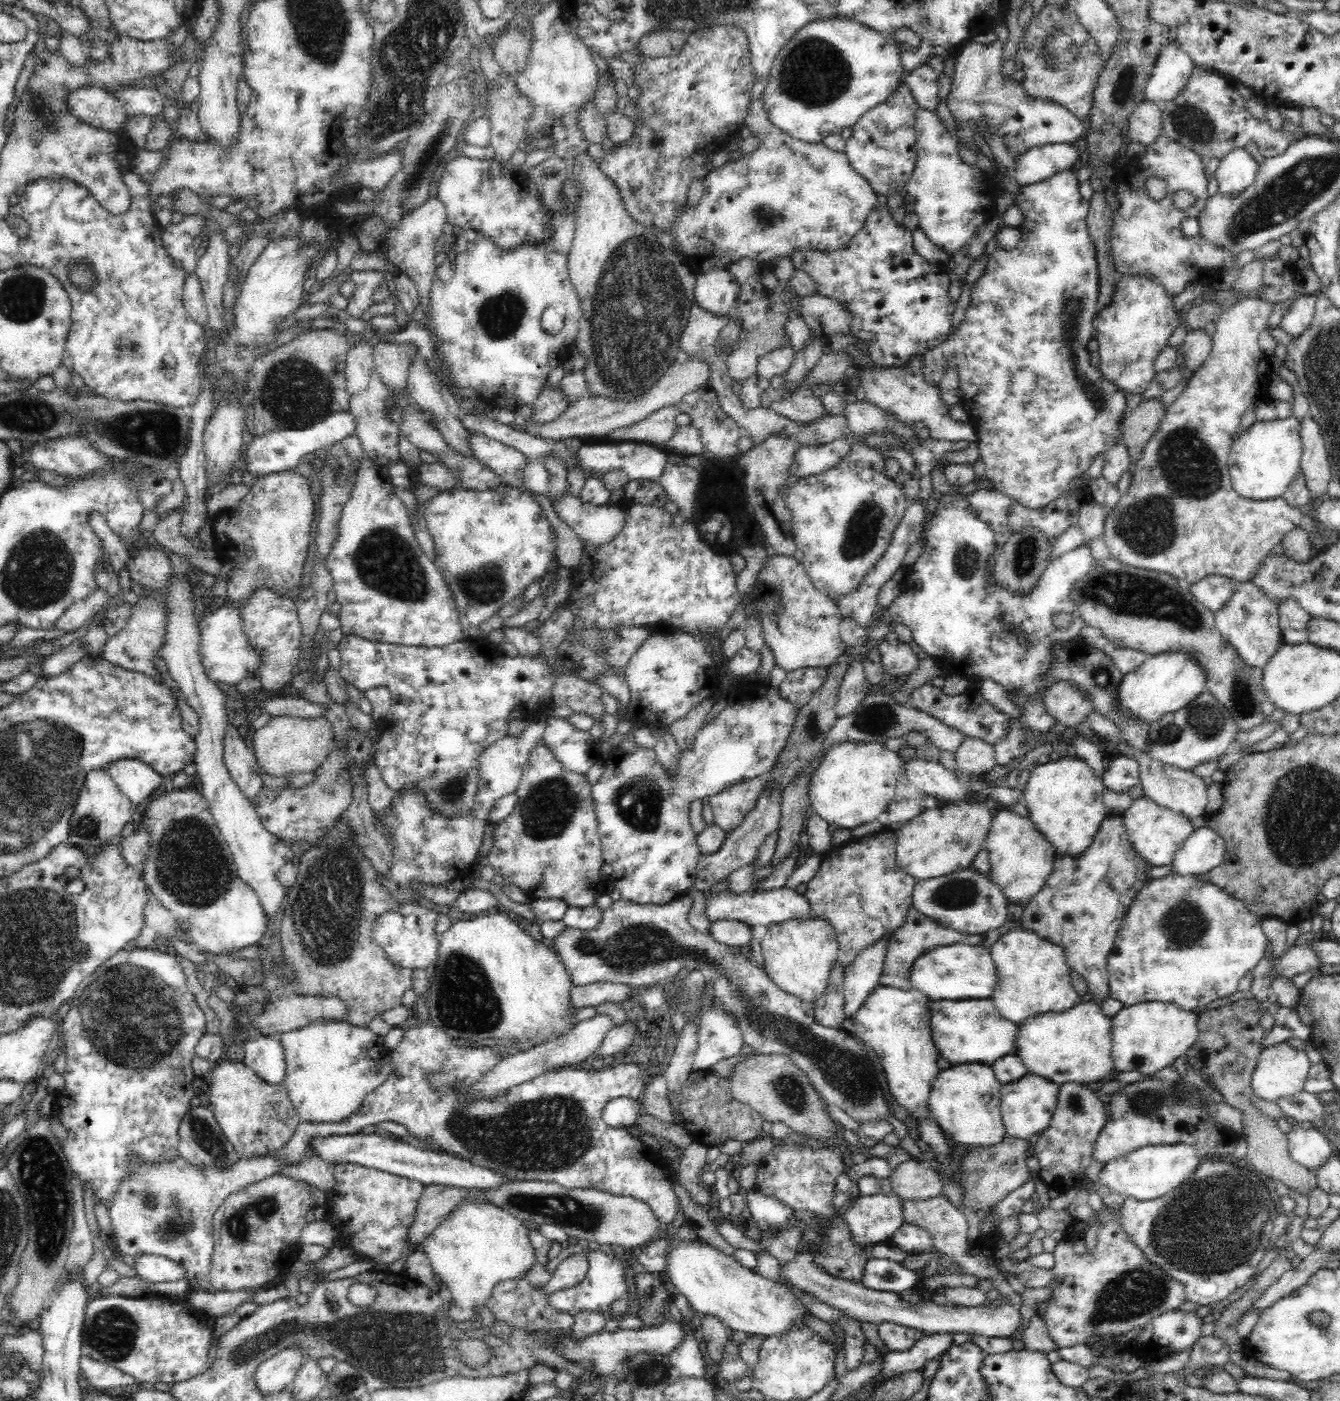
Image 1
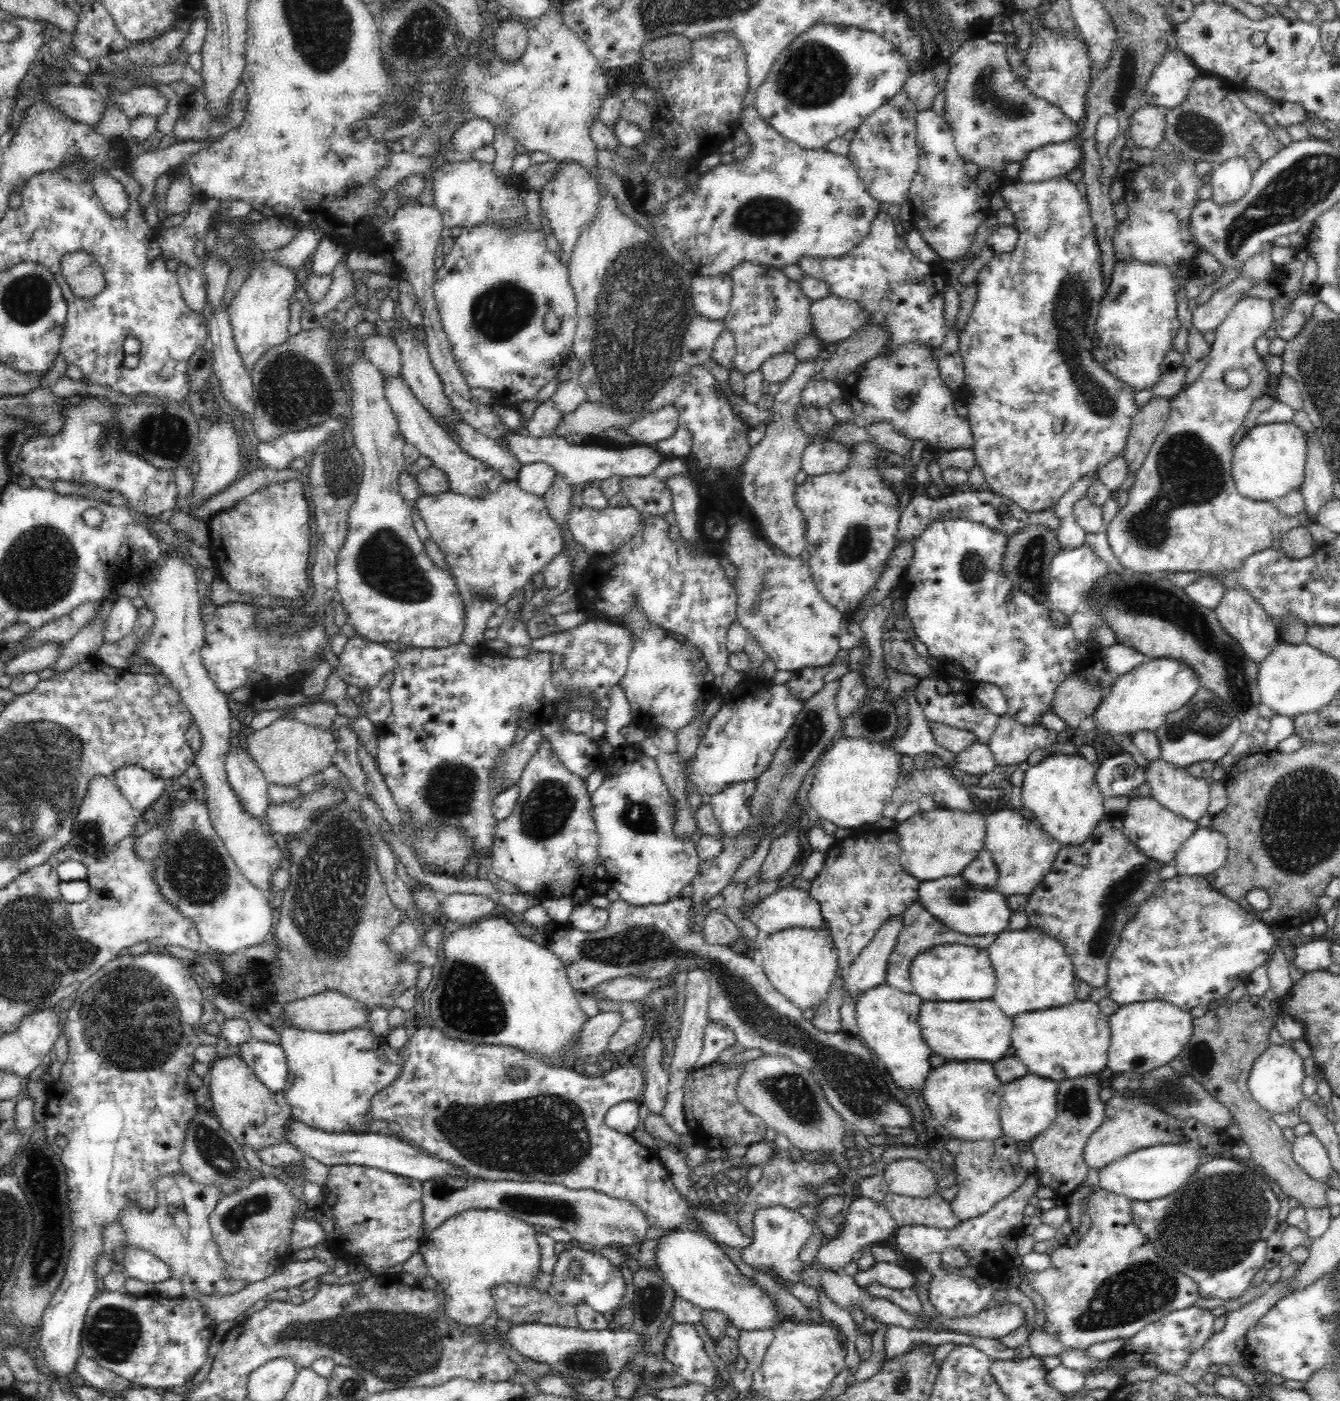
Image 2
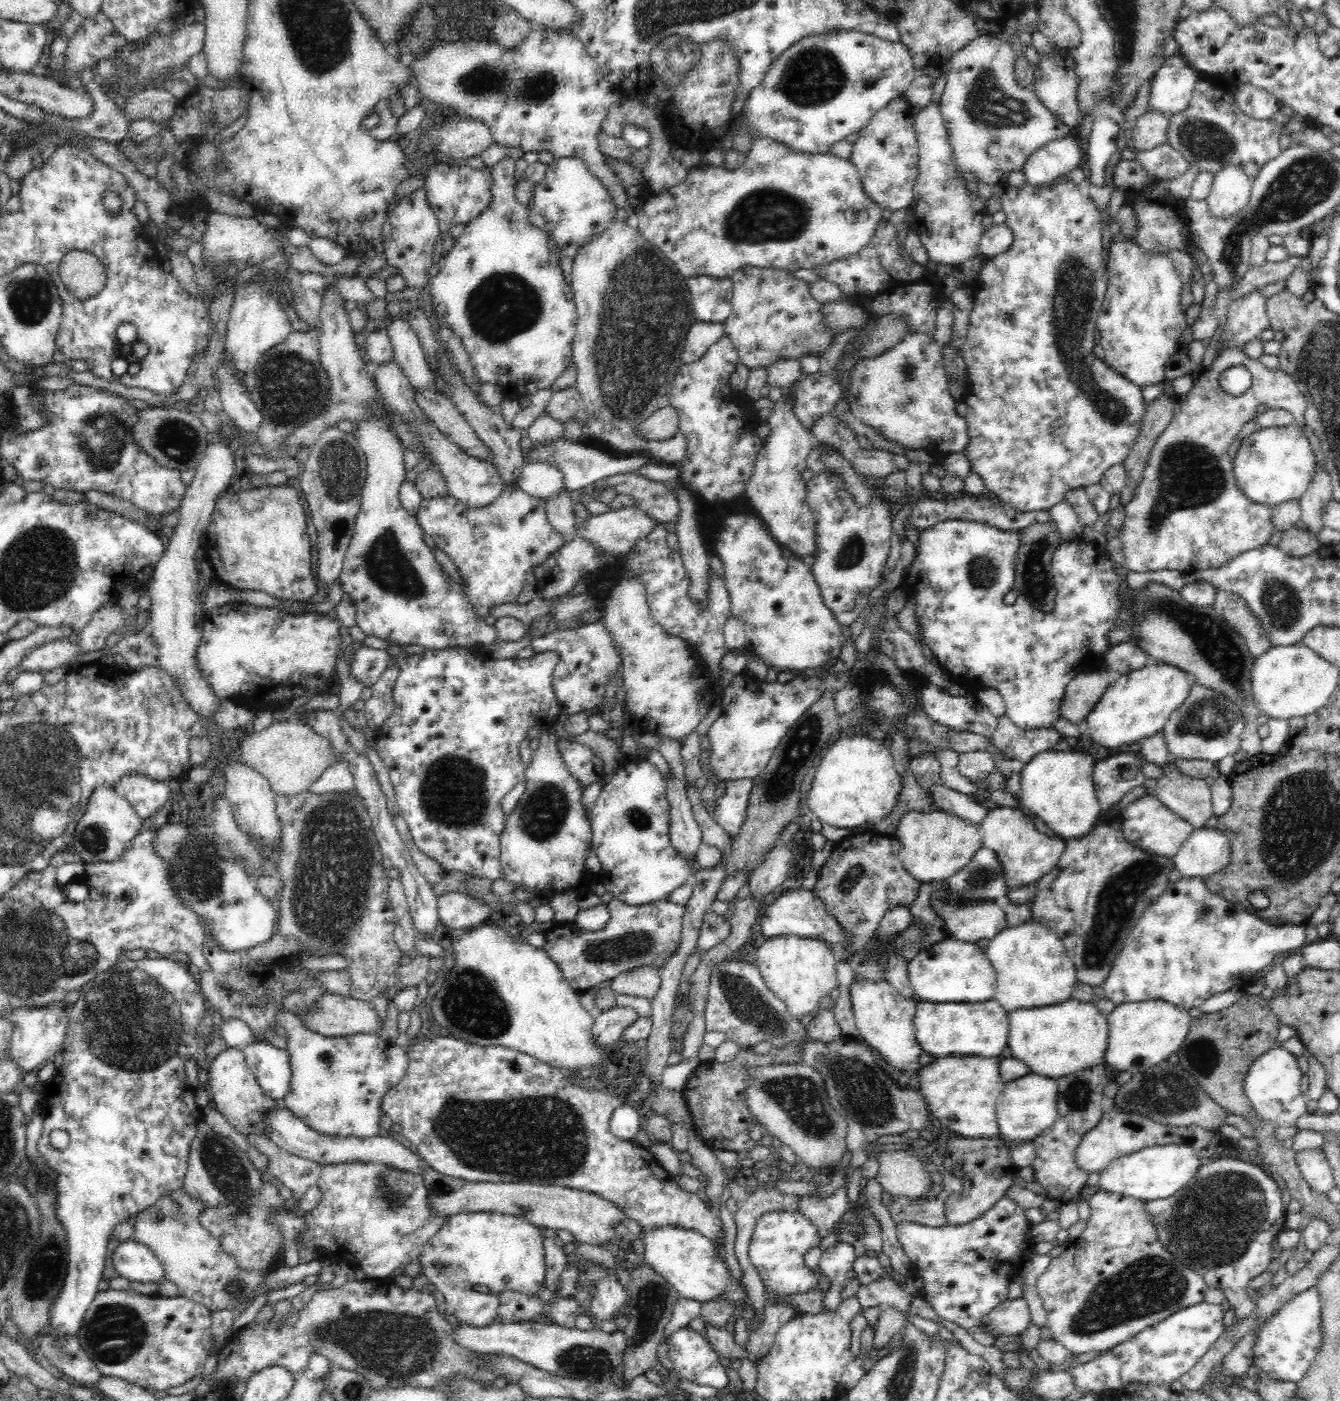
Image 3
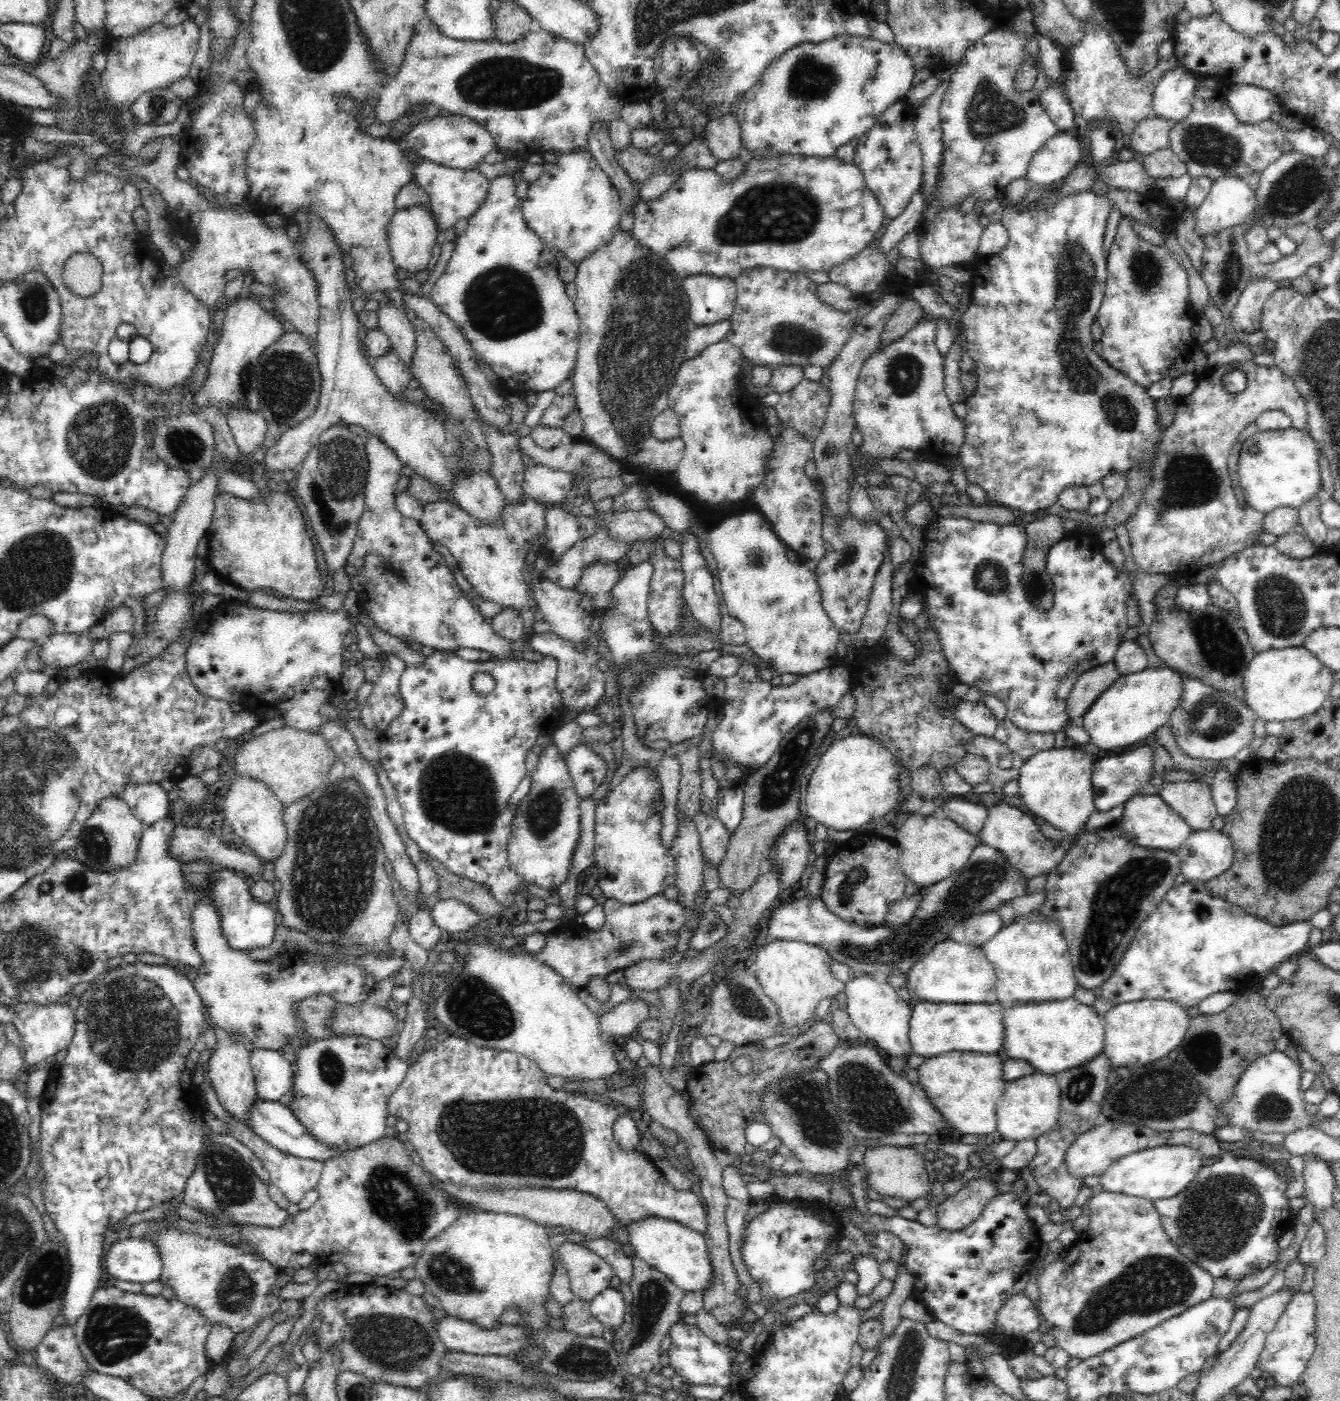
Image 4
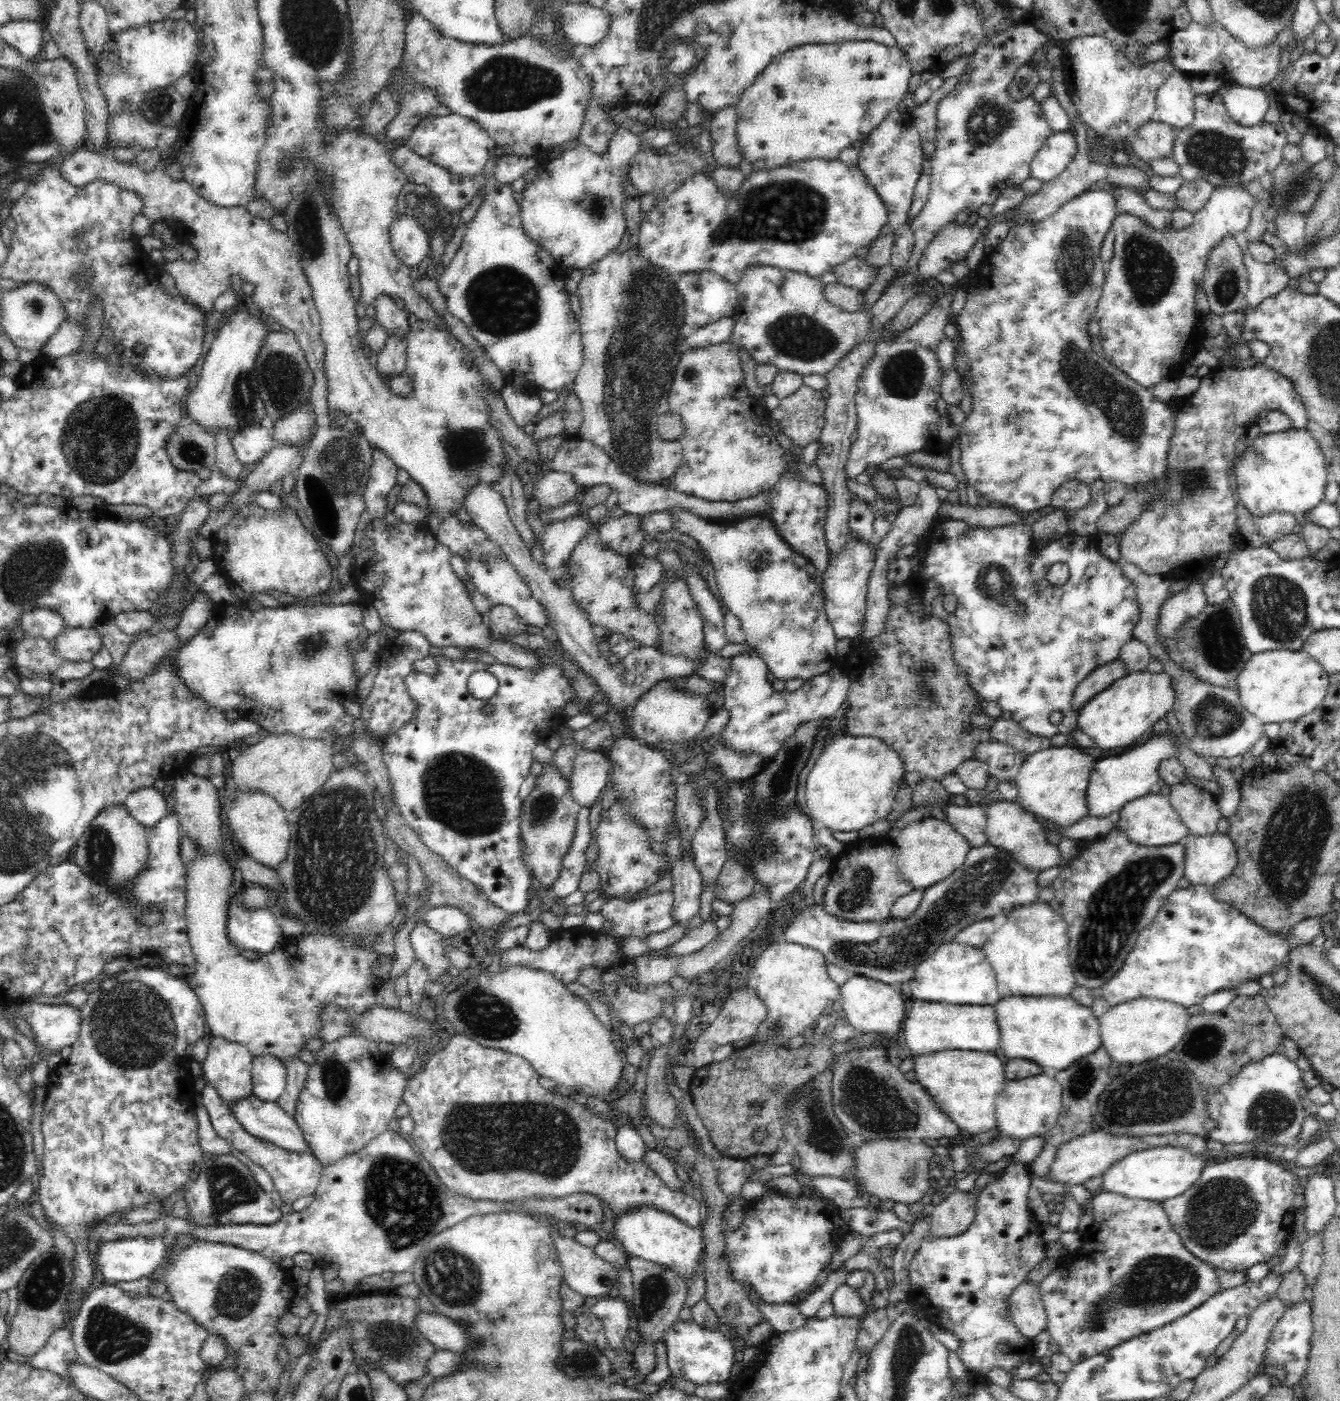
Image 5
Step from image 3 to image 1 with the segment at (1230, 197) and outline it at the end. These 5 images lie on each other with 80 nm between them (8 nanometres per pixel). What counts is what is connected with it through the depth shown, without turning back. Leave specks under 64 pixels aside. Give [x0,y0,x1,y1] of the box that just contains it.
[1214,149,1260,196]

